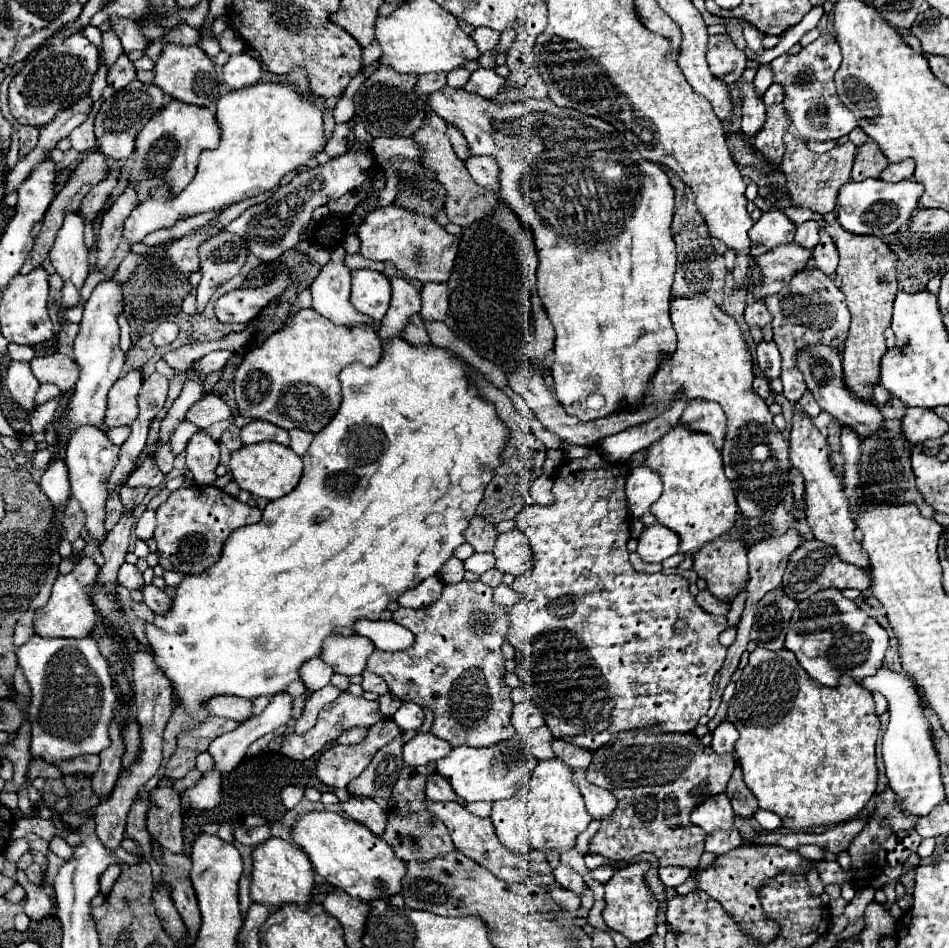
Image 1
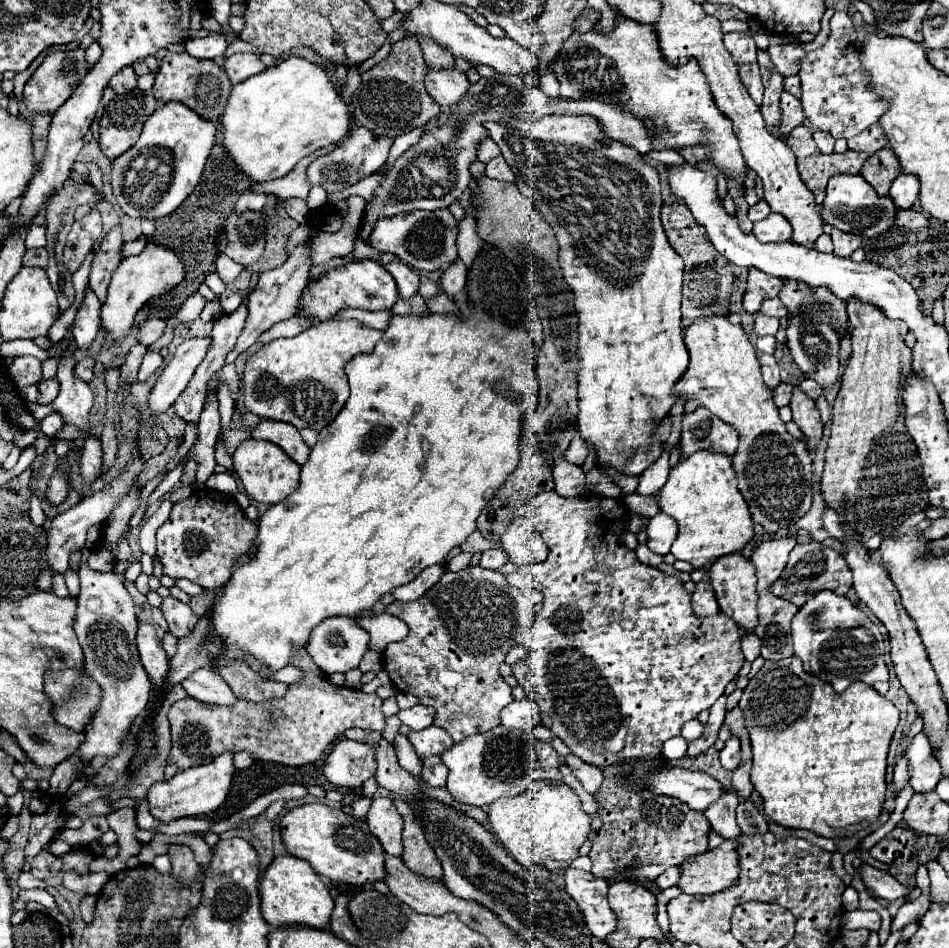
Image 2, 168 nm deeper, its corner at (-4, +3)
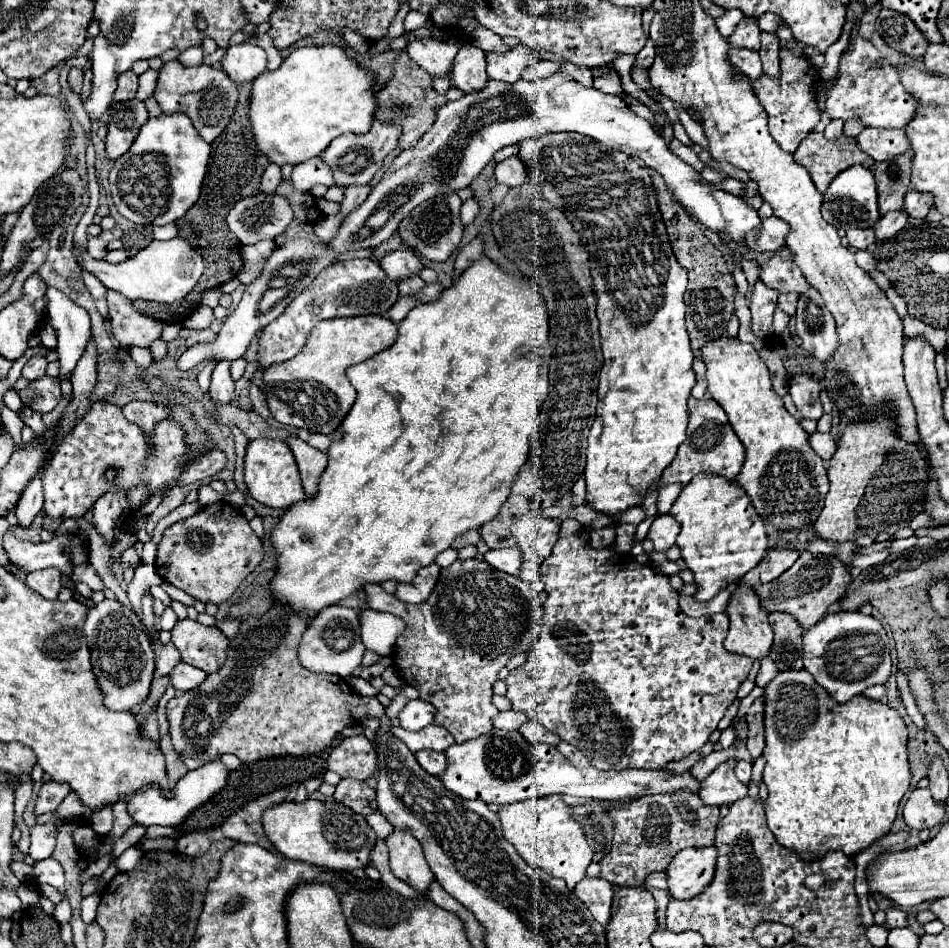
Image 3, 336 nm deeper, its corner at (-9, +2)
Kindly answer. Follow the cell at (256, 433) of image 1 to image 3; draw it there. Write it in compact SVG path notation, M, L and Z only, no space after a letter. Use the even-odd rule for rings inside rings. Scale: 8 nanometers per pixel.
M287 438L289 448L295 454L297 466L299 466L299 474L301 474L301 482L303 482L303 490L305 496L311 498L317 492L317 484L319 484L319 476L323 474L323 470L327 468L327 454L321 450L311 448L309 444L305 444L299 438Z

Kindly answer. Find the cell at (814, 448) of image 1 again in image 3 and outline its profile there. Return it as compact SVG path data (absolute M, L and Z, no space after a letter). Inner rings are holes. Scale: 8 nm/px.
M797 374L791 378L789 394L791 394L797 410L803 414L803 418L813 418L813 420L821 418L823 406L819 400L819 394L821 394L819 380L815 380L807 374Z

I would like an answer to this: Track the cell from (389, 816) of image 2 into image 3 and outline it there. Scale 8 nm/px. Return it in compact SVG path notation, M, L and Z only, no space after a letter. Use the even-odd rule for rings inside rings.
M393 830L385 842L389 848L393 874L419 894L427 894L431 882L435 882L435 876L425 860L421 844L407 830Z

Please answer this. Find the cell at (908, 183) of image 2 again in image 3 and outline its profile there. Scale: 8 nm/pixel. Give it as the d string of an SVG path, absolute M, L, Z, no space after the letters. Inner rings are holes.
M911 190L911 192L905 196L905 212L907 212L911 218L927 218L931 206L933 206L933 196L927 194L927 192Z

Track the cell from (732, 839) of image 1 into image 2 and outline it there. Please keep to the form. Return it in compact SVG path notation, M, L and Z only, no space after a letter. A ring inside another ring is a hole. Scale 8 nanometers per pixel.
M724 793L714 805L710 805L704 815L710 821L712 829L724 837L724 839L732 839L736 841L742 833L740 827L736 825L736 805L738 805L738 795L736 793Z

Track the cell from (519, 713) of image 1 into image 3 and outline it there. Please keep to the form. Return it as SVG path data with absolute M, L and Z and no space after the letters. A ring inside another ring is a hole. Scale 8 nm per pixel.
M505 710L505 712L499 712L497 716L493 716L493 728L519 730L519 726L525 722L527 722L527 716L521 712L513 712L513 710Z

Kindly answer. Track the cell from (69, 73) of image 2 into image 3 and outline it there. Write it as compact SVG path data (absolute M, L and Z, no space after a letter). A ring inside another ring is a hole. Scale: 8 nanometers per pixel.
M71 68L71 72L69 72L69 84L71 84L71 88L73 88L73 92L81 92L81 86L83 86L83 68Z

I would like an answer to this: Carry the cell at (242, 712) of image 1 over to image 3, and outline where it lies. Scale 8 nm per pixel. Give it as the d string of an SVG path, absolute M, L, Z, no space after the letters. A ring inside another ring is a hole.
M179 662L171 672L169 672L169 680L173 684L173 688L177 692L187 692L195 686L199 686L203 680L207 678L207 672L199 670L199 668L193 668L185 662Z

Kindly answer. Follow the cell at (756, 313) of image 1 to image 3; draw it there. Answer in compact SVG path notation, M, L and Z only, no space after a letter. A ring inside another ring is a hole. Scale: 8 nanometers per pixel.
M785 292L785 294L779 294L779 302L777 302L777 306L779 306L785 314L793 316L795 310L797 310L797 298L799 298L797 292Z

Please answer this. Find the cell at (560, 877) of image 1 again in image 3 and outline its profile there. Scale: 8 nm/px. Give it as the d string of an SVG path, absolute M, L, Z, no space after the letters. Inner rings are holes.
M583 878L575 886L577 898L587 906L587 910L593 914L593 918L607 926L611 918L611 900L613 900L613 884L609 884L603 878Z

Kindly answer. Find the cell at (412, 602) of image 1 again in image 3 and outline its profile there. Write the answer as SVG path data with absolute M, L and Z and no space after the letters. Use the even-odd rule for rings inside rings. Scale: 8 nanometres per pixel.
M429 564L427 568L421 568L411 584L397 584L395 596L403 602L425 602L439 578L439 566Z

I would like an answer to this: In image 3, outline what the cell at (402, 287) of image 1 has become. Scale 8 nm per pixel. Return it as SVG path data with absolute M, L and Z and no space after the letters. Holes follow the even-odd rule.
M401 246L399 250L385 254L379 260L379 264L391 280L399 280L399 278L407 278L411 274L419 274L419 270L423 268L417 254L411 252L411 248L407 248L407 246Z

